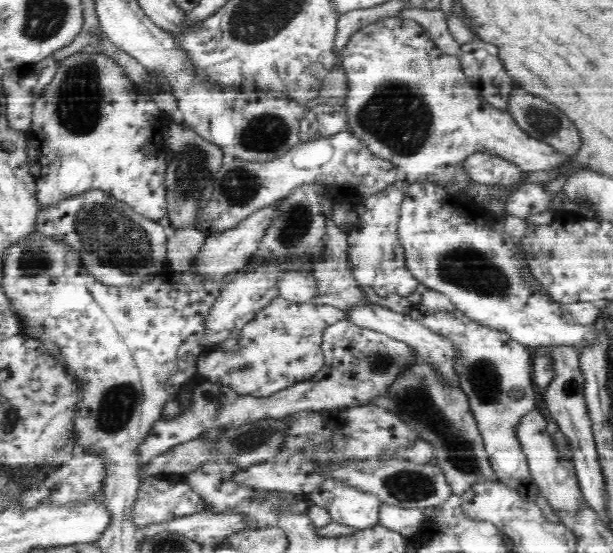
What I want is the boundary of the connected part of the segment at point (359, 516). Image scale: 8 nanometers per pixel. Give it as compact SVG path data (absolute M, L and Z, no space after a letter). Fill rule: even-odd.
M340 478L327 479L307 498L313 505L327 509L333 521L359 529L368 529L379 522L380 508L384 503L370 490L361 490Z

